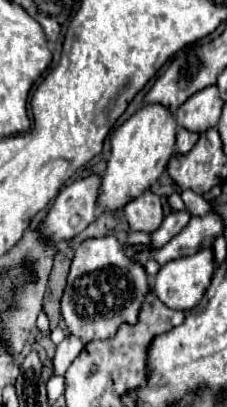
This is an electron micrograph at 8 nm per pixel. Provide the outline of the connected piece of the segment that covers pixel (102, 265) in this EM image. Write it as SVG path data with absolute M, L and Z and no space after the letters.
M103 236L85 240L71 262L65 294L61 298L61 314L67 330L81 342L109 340L117 334L119 326L135 324L141 312L143 300L149 292L147 272L139 262L129 260L125 248L115 236Z

